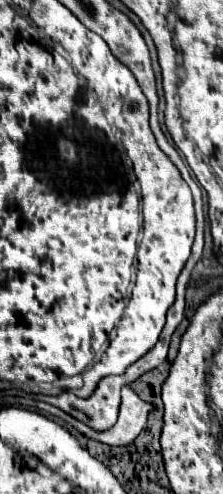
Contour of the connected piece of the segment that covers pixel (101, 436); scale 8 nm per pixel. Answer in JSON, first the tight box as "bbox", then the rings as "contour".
{"bbox":[35,387,151,445],"contour":[[[123,387],[121,391],[121,411],[119,411],[119,421],[109,429],[109,431],[93,431],[87,425],[83,425],[81,421],[75,421],[73,417],[69,417],[67,413],[59,411],[53,405],[47,403],[35,403],[35,409],[45,411],[49,415],[55,415],[59,419],[63,419],[65,423],[69,423],[73,429],[77,429],[81,435],[101,441],[105,445],[131,445],[131,441],[143,431],[145,423],[147,423],[147,415],[151,411],[151,405],[141,401],[139,395],[131,389],[131,387]]]}

